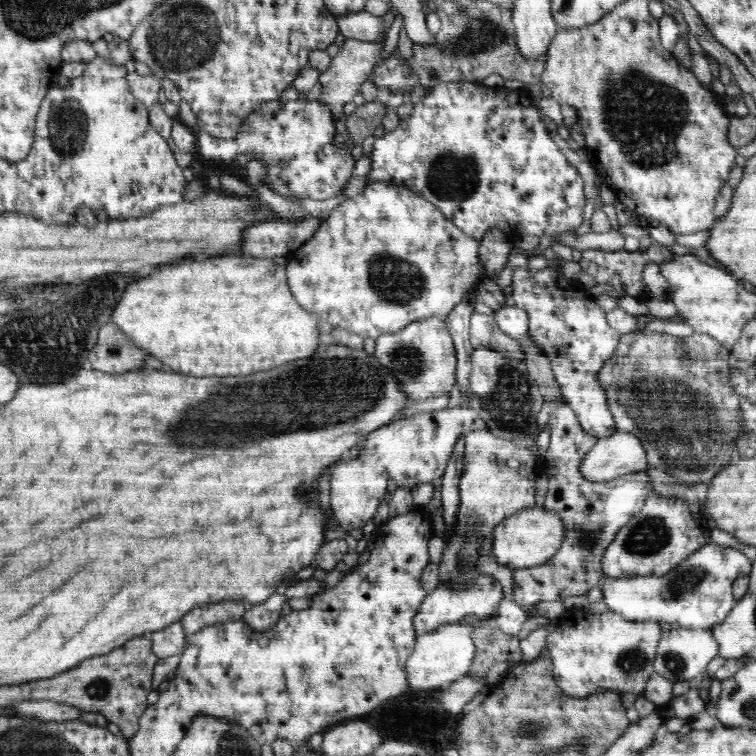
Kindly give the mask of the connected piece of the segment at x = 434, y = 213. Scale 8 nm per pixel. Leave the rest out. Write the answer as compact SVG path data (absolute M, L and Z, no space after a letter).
M378 181L367 182L362 193L351 199L346 199L343 203L336 206L330 212L328 218L321 219L320 226L314 233L314 236L302 244L302 246L299 246L290 256L294 256L294 258L290 260L290 264L285 266L286 272L288 272L287 283L296 302L304 310L320 314L320 318L330 322L333 327L340 327L359 334L364 338L372 339L378 338L380 334L398 332L404 326L408 326L410 322L420 320L420 318L436 317L445 321L448 318L448 314L454 310L454 306L464 300L464 296L476 294L479 290L481 279L486 274L484 265L480 263L479 242L476 239L472 239L472 237L463 233L452 221L444 217L444 213L440 212L440 209L437 209L432 203L425 201L406 187Z

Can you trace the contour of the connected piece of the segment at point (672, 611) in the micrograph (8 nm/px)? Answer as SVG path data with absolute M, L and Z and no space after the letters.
M714 541L700 546L690 558L663 575L644 575L639 577L610 578L604 576L602 599L610 611L618 613L628 622L668 622L674 629L710 629L720 624L736 604L733 595L733 584L737 578L749 576L752 562L744 553L732 547L716 545Z

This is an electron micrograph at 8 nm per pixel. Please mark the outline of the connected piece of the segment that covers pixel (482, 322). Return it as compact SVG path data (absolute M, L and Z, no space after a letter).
M473 312L469 322L469 333L480 340L480 344L501 352L510 360L524 361L524 351L520 343L500 330L493 315Z

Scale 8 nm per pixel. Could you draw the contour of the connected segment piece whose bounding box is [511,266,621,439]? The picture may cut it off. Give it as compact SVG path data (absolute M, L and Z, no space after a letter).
M525 266L517 267L512 272L511 285L512 300L529 316L527 336L539 353L549 360L561 394L582 428L597 439L612 436L618 430L615 425L618 420L610 410L608 395L604 391L606 387L598 383L597 374L606 359L613 355L621 334L608 324L606 313L596 297L578 280L567 281L559 270L547 266L538 272L529 272Z

